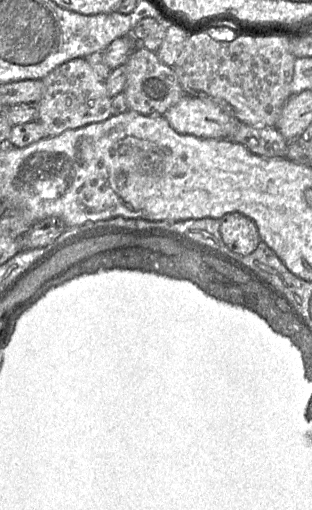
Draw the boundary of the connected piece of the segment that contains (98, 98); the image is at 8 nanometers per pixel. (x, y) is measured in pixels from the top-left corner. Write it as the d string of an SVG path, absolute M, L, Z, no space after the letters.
M85 58L69 60L42 79L44 88L38 101L38 118L47 136L59 135L90 123L100 122L112 115L111 98L105 80L101 80Z

